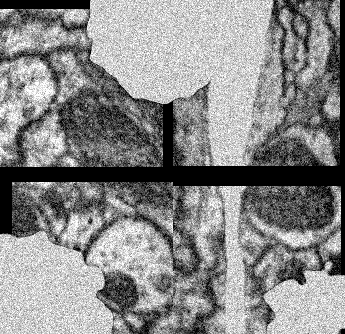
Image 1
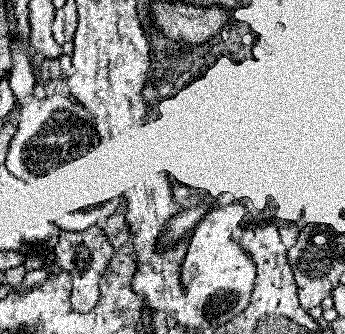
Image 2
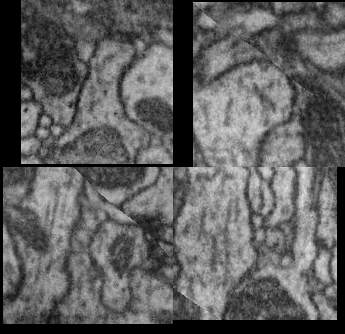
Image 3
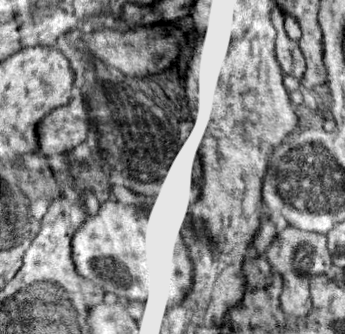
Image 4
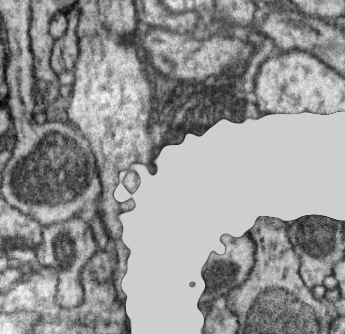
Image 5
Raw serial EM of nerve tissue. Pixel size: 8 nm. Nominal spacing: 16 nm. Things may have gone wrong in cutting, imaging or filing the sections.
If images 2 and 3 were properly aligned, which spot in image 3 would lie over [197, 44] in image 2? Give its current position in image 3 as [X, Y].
[327, 69]

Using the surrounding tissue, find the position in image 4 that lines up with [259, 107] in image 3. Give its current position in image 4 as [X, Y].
[37, 90]

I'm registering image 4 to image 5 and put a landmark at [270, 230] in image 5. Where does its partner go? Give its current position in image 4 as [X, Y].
[58, 225]

